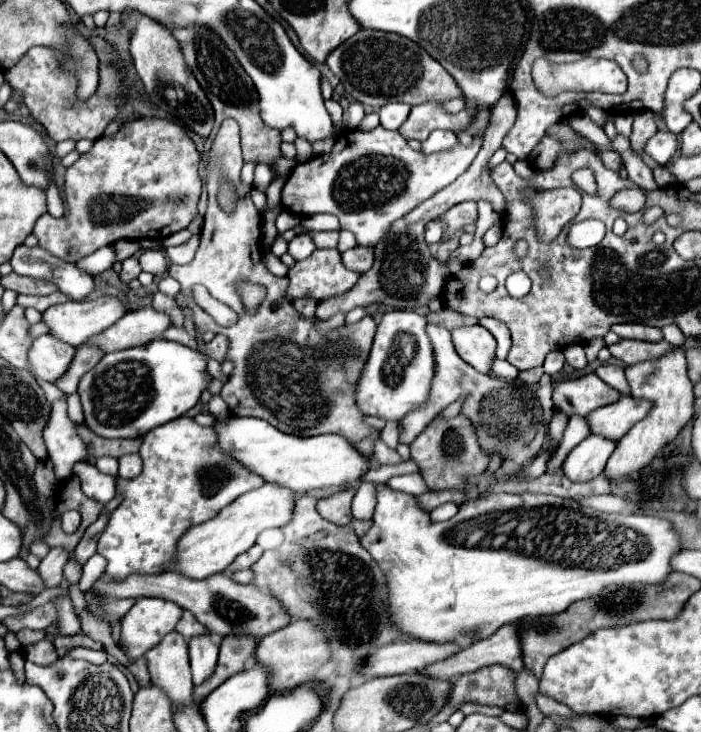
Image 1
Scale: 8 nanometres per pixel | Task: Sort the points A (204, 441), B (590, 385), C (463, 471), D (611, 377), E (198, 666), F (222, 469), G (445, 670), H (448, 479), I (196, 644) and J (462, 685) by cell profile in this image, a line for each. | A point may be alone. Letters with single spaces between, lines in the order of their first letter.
A F
B
C H
D
E I
G
J

